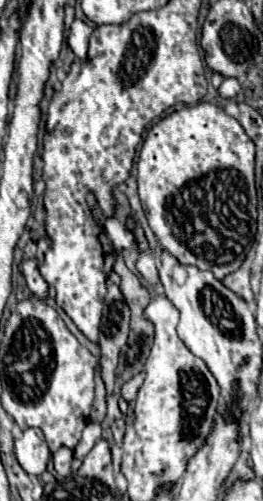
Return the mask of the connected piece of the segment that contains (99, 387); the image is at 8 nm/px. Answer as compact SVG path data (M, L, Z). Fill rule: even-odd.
M100 365L96 367L96 399L92 405L92 419L102 421L106 415L106 387L104 381L100 377Z

